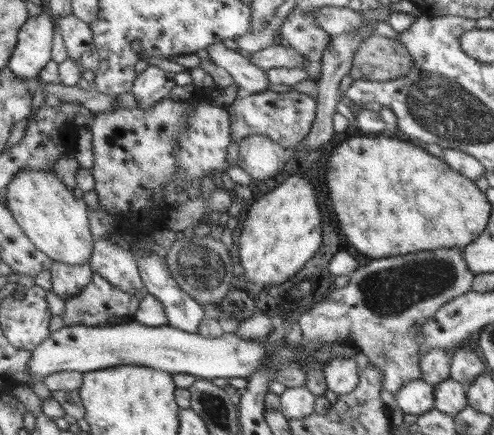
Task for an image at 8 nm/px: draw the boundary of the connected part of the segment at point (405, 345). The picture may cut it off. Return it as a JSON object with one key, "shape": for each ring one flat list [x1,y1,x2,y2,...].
{"shape":[[438,248,434,251,410,252,410,254,406,255,382,258,382,260,372,260,370,264,358,267,354,274,350,276,350,282,348,282,347,286,335,289,334,292,332,292,325,300,322,300,322,302,307,306,306,311,298,317,298,326,300,326,302,330,301,344,303,344,305,352,313,354,313,352,321,346,319,342,342,342,346,343,347,346,353,346,353,348,366,354,369,358,370,364,382,372,382,388,384,390,388,390,388,392,392,392,394,395,398,390,400,390,400,388,402,388,402,385,406,384,406,382,410,382,410,380,420,380,422,378,422,374,419,368,420,360,418,359,419,344,415,341,415,336,417,336,419,326,429,318,434,317,434,313,438,312,438,309,444,306,444,304,462,294,465,294,466,292,471,291,471,284,475,275,470,271,470,269,468,269,466,261,462,259,462,251,463,248]]}

